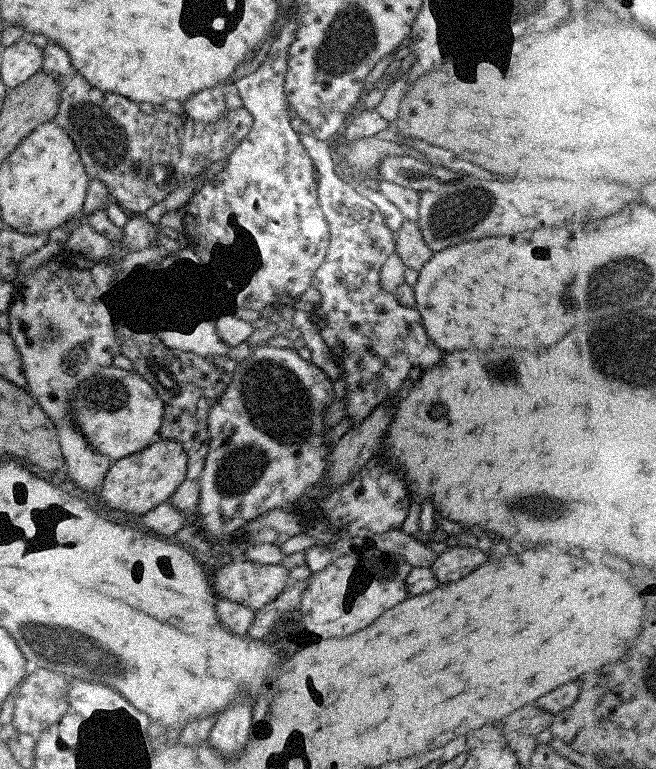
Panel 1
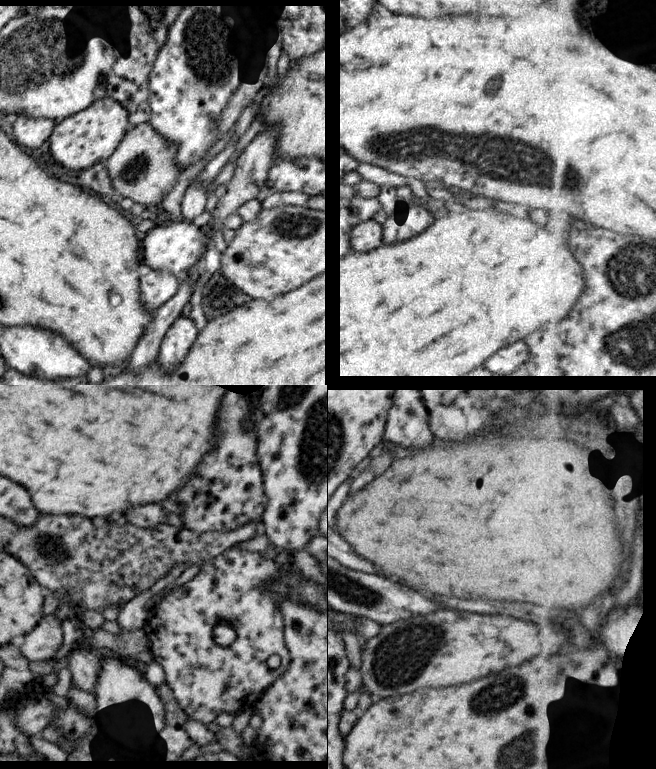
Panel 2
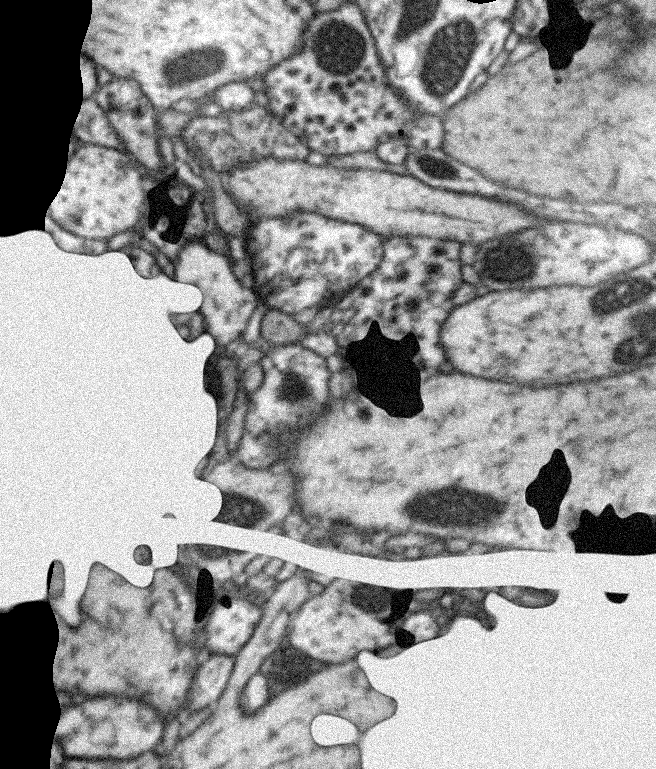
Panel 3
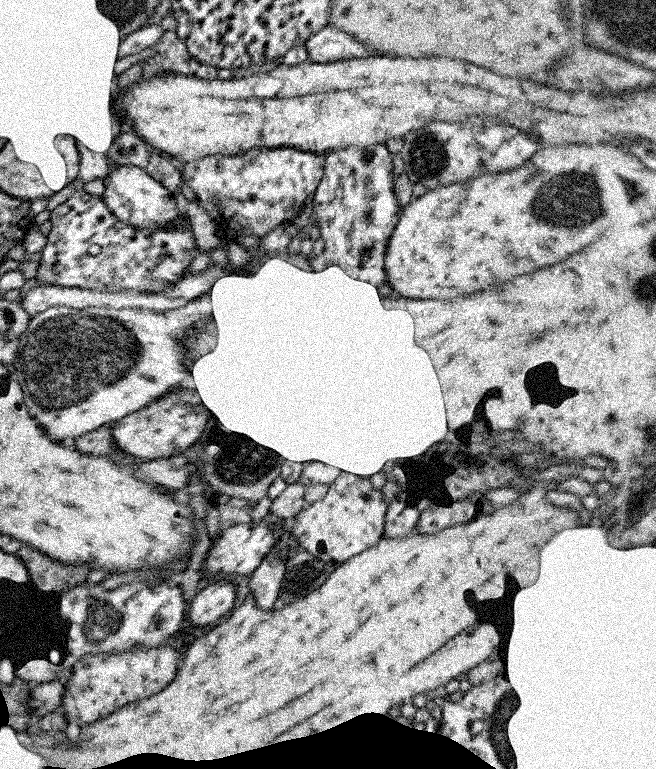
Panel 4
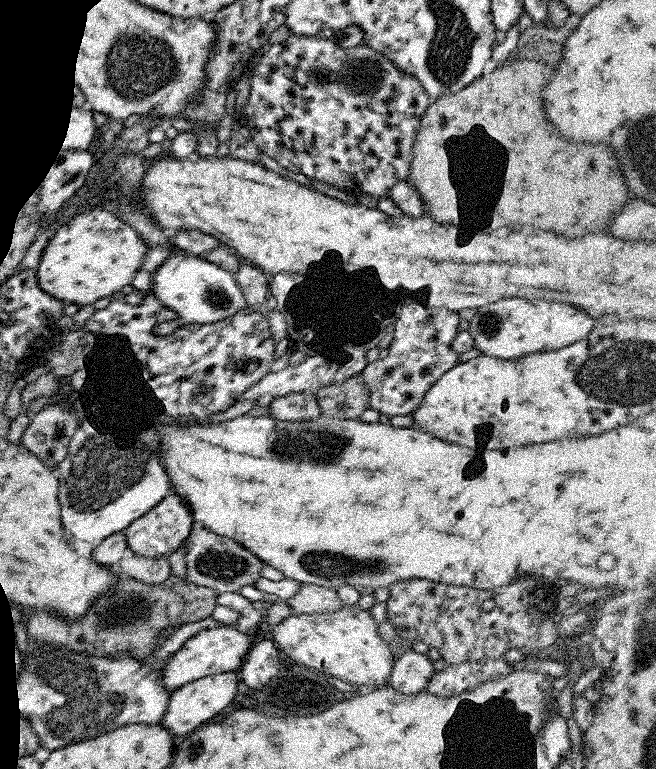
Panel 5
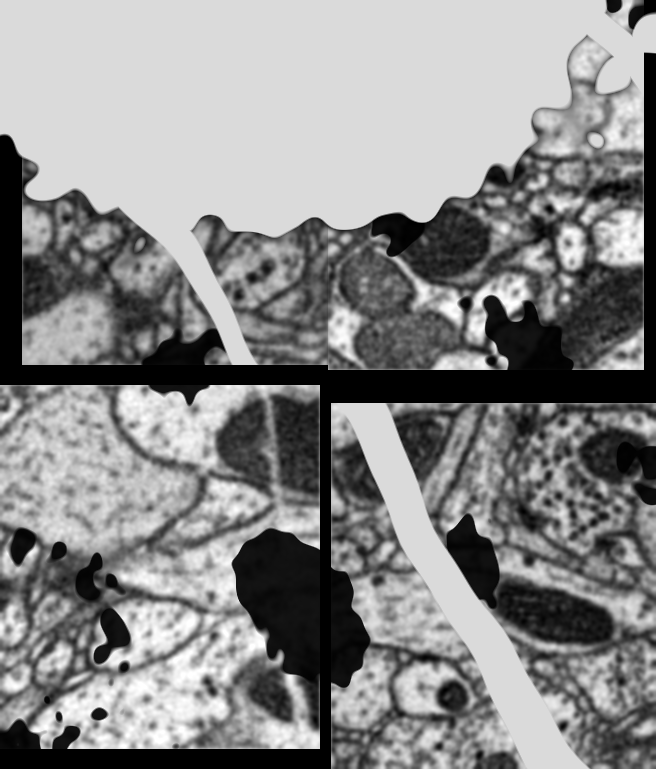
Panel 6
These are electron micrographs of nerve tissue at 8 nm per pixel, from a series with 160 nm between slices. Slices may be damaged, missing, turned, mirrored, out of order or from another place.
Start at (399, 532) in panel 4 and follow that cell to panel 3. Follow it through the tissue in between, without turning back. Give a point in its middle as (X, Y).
(418, 627)

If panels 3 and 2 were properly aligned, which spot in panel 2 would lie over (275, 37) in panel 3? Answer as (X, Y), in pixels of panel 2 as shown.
(161, 439)

